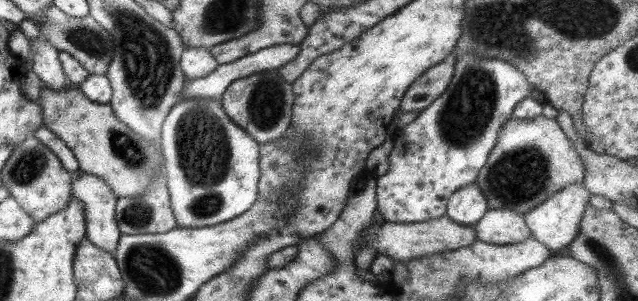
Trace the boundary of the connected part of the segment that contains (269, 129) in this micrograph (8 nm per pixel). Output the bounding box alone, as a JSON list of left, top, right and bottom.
[218,70,294,145]

